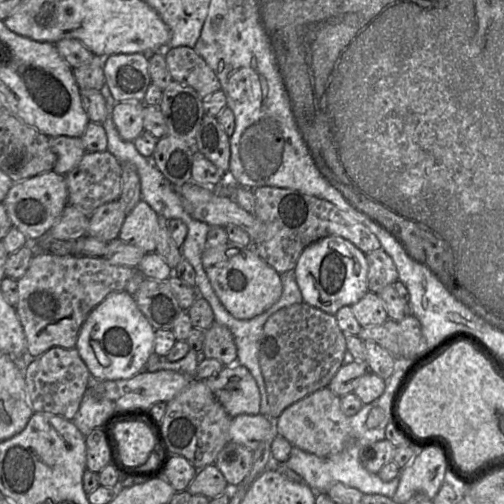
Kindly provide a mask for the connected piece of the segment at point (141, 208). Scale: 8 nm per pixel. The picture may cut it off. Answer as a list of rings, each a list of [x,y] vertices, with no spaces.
[[[141,200],[126,215],[118,238],[139,247],[145,253],[155,253],[158,227],[158,214]]]

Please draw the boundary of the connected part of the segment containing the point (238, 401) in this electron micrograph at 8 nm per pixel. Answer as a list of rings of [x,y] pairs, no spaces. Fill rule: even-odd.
[[[237,363],[224,366],[216,376],[201,380],[231,417],[241,414],[259,414],[260,391],[246,367]]]

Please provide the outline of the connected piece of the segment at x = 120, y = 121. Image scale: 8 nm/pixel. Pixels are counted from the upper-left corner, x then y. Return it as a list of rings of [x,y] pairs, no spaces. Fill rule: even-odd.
[[[138,101],[119,102],[110,109],[110,118],[122,139],[133,142],[142,132],[145,105]]]

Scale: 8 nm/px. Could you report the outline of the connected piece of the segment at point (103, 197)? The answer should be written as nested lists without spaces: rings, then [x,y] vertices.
[[[86,152],[81,161],[65,175],[68,188],[68,204],[72,204],[90,216],[103,204],[118,200],[122,191],[122,168],[110,152]]]

